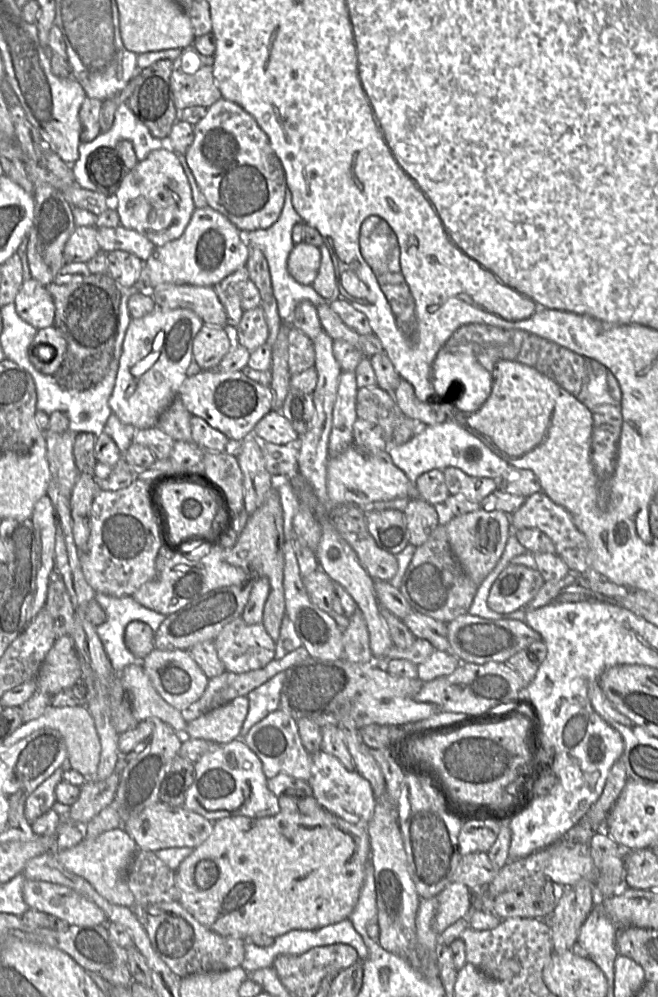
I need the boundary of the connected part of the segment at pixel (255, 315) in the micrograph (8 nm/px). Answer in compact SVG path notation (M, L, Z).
M261 305L244 311L238 326L232 331L235 345L241 345L250 352L266 343L268 334L268 326Z

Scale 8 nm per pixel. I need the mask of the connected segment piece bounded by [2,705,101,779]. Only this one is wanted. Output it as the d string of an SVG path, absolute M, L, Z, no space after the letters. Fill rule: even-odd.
M49 705L43 715L27 723L23 723L14 733L4 740L2 749L7 749L29 736L33 732L50 728L63 736L67 748L66 764L87 778L94 778L98 770L101 755L101 743L94 720L86 706L54 707Z

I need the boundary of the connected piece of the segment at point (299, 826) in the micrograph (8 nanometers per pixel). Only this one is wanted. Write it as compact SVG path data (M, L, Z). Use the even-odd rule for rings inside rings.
M324 808L310 815L280 811L274 816L262 818L234 816L213 822L211 835L201 845L194 848L175 871L175 886L178 891L178 902L208 929L225 937L245 941L254 934L277 938L291 930L317 930L348 919L359 900L369 860L370 842L366 827L349 823Z

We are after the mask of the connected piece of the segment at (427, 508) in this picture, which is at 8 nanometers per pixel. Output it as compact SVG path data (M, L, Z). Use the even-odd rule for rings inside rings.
M420 497L411 498L404 510L409 544L415 547L423 544L438 524L434 505Z

